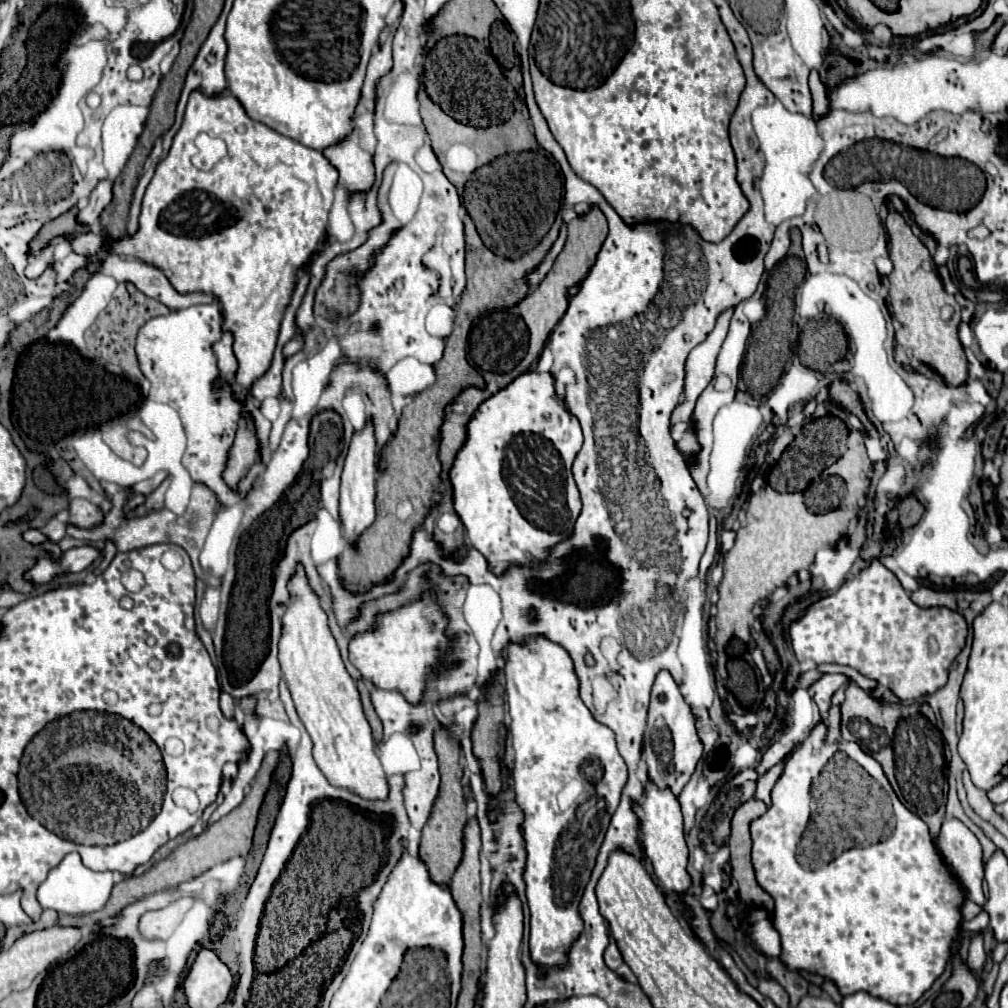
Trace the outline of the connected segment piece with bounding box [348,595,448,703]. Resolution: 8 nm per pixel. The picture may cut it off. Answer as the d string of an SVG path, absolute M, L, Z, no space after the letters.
M424 595L422 601L402 607L392 613L378 617L378 627L374 633L358 635L350 641L350 661L352 665L370 679L380 689L398 689L408 701L418 703L424 691L424 683L432 679L432 665L438 663L438 655L446 651L448 639L444 635L446 619L434 595Z

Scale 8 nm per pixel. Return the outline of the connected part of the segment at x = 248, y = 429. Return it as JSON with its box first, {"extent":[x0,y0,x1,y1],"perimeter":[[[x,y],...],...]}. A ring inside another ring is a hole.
{"extent":[224,415,258,487],"perimeter":[[[242,415],[240,429],[236,433],[236,441],[230,449],[230,459],[224,471],[224,479],[230,487],[236,487],[240,477],[248,473],[248,469],[258,459],[258,441],[254,435],[254,423],[248,415]]]}

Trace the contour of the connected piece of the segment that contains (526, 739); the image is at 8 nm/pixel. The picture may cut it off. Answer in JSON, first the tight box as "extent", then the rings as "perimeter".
{"extent":[504,637,626,967],"perimeter":[[[544,637],[526,641],[524,645],[510,645],[508,661],[504,665],[504,679],[510,713],[508,729],[514,749],[512,779],[516,801],[526,813],[524,837],[528,863],[524,881],[530,907],[530,953],[542,967],[562,967],[566,963],[568,947],[582,931],[578,903],[594,869],[610,817],[618,807],[620,791],[626,783],[626,763],[616,749],[614,733],[606,725],[598,723],[582,703],[574,663],[560,645]]]}

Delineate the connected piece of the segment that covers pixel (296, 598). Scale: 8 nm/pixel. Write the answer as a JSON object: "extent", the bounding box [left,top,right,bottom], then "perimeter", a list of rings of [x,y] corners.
{"extent":[280,567,388,799],"perimeter":[[[302,567],[290,581],[292,601],[282,617],[286,633],[280,639],[280,665],[292,693],[298,717],[314,743],[314,759],[324,777],[340,789],[362,799],[388,799],[388,779],[376,753],[370,725],[364,717],[356,683],[346,673],[338,645],[330,633],[328,617],[310,591]]]}

